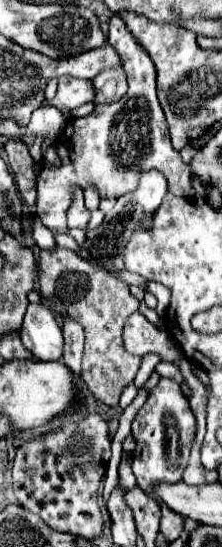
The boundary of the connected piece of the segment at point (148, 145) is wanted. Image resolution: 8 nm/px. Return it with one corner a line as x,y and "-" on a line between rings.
112,16
112,20
110,20
108,44
112,48
116,48
116,52
120,54
120,58
124,62
124,70
128,76
128,92
118,102
96,106
88,116
68,120
70,136
64,136
58,146
60,164
44,166
40,172
40,178
38,178
38,216
40,216
42,224
46,228
50,228
52,232
62,232
62,228
66,228
66,210
72,204
72,188
76,188
76,186
82,190
86,190
88,186
94,186
98,190
100,198
118,198
124,192
136,190
140,172
160,170
160,172
164,172
164,176
168,180
170,194
174,194
178,198
186,198
188,192
192,190
190,168
188,168
188,164
182,162
180,154
170,144
166,118
164,118
164,112
156,98
156,66
152,66
152,58
148,56
148,52
144,52
144,48
140,48
140,44
136,44
136,38
132,36
132,32
128,32
126,24
118,16

